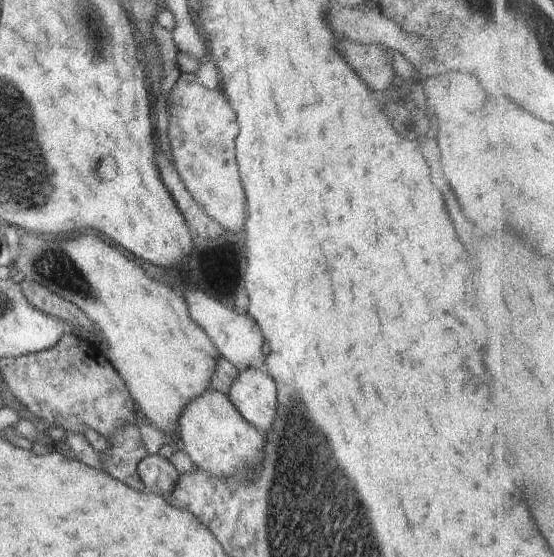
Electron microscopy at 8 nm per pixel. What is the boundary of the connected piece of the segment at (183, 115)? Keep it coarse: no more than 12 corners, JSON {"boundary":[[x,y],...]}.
{"boundary":[[181,72],[168,94],[175,170],[224,230],[247,206],[223,91]]}

